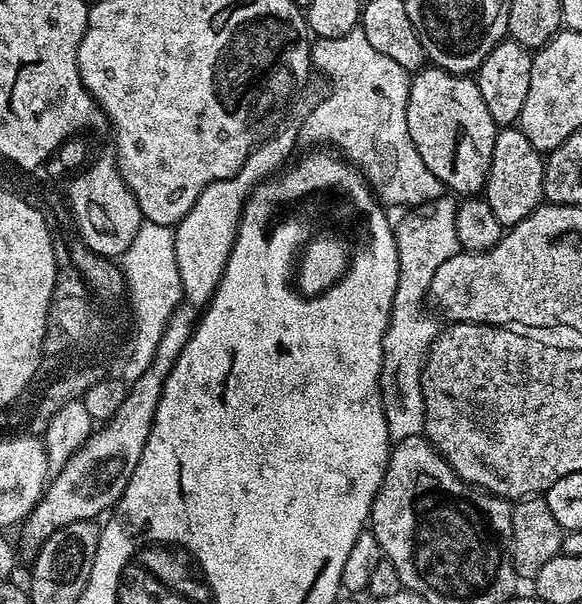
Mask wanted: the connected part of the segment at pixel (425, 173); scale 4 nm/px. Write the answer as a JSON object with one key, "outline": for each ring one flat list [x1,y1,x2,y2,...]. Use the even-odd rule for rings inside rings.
{"outline":[[359,26,342,38,317,39,311,45,311,63,328,75,332,89,329,90,328,97,321,104,317,103,310,115,304,119,303,143,312,144,308,146,341,148,336,150,342,153,343,159,358,169,360,175,368,181,368,187,376,193,377,200,385,206,393,204,396,208,404,208,403,210,415,210,420,205,431,204,433,200,439,200,445,195,443,182,434,178,426,162,422,162,422,154,418,154,414,138,410,138,410,130,406,126,410,83,410,74,406,69,398,66,398,62,386,58,386,54,378,54,378,50,370,46,370,41]]}

